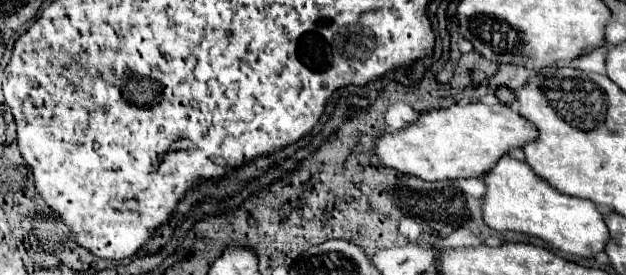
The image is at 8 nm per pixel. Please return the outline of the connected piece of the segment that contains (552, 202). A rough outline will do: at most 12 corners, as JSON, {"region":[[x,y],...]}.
{"region":[[502,155],[482,175],[482,219],[592,257],[608,227]]}

